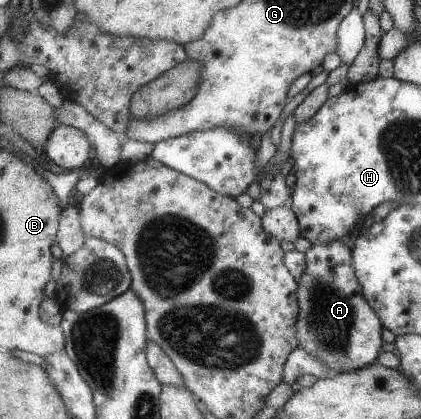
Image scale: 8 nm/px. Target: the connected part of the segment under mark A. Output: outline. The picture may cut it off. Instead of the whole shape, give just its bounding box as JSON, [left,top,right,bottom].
[297,241,384,373]

